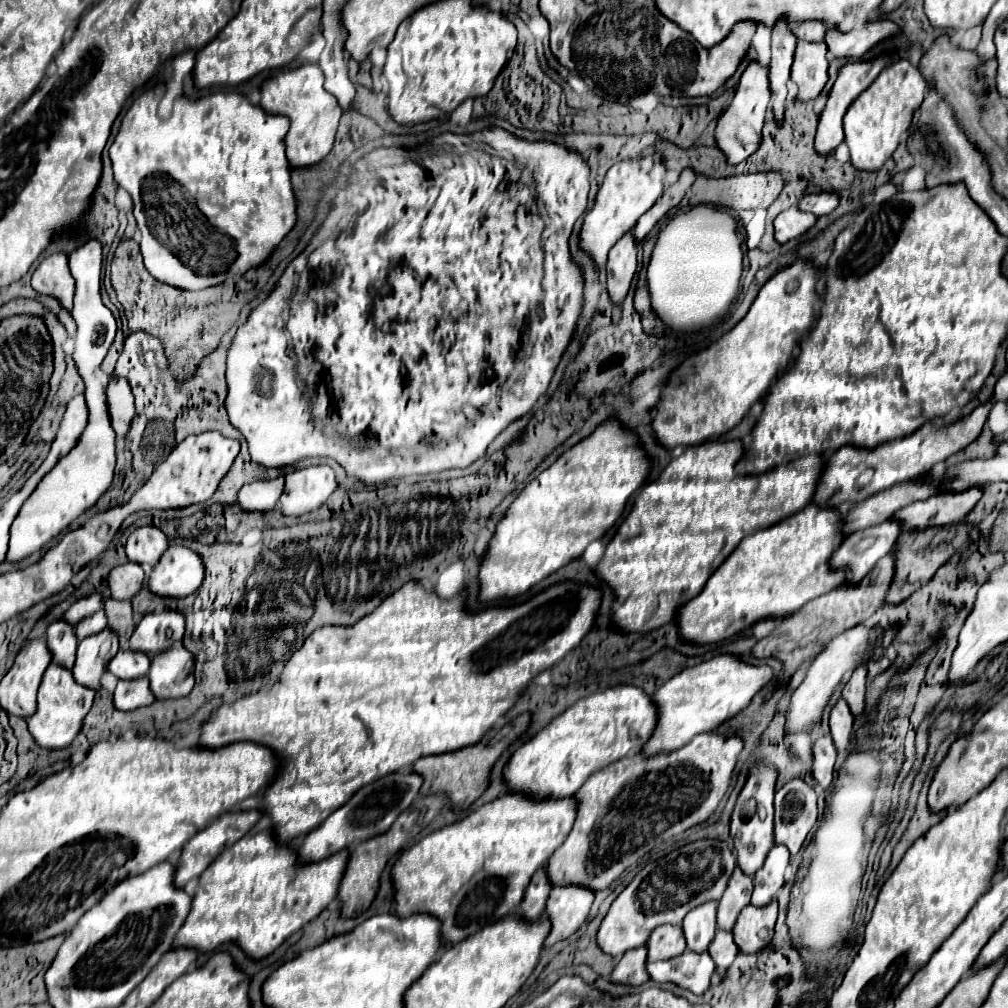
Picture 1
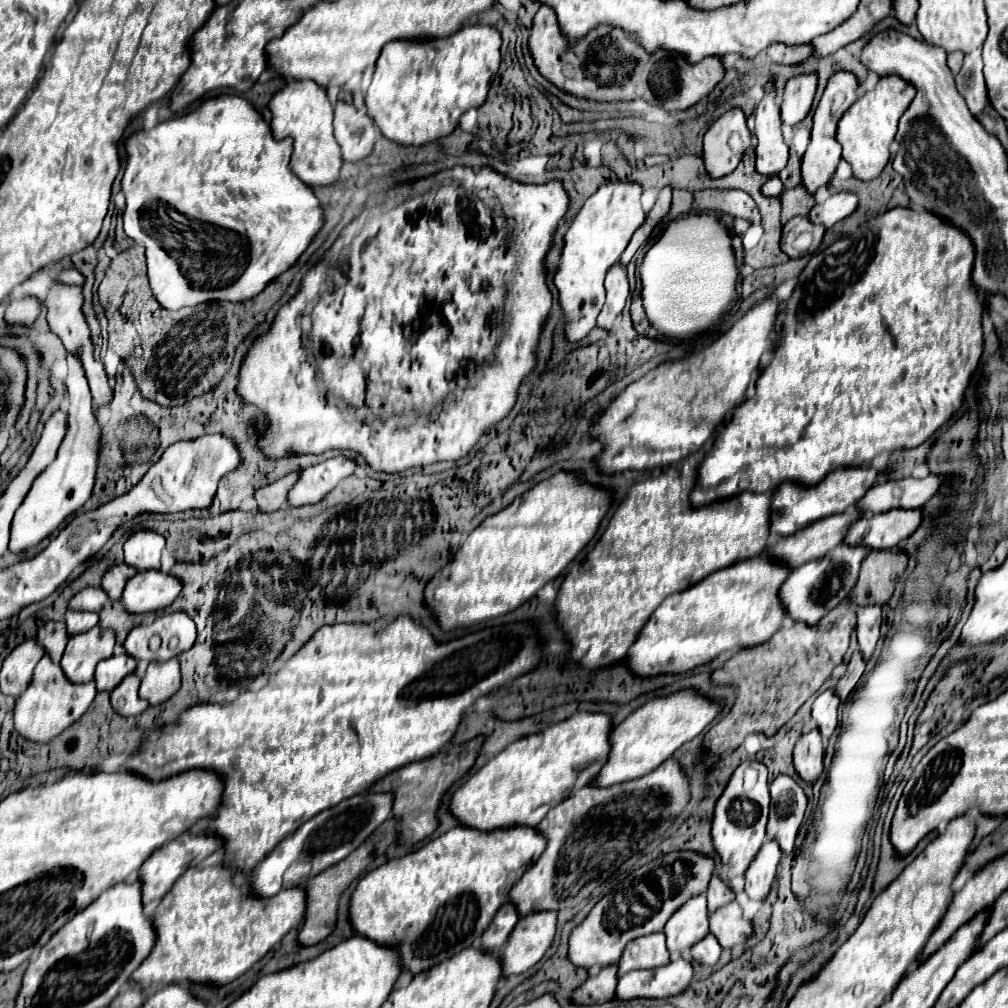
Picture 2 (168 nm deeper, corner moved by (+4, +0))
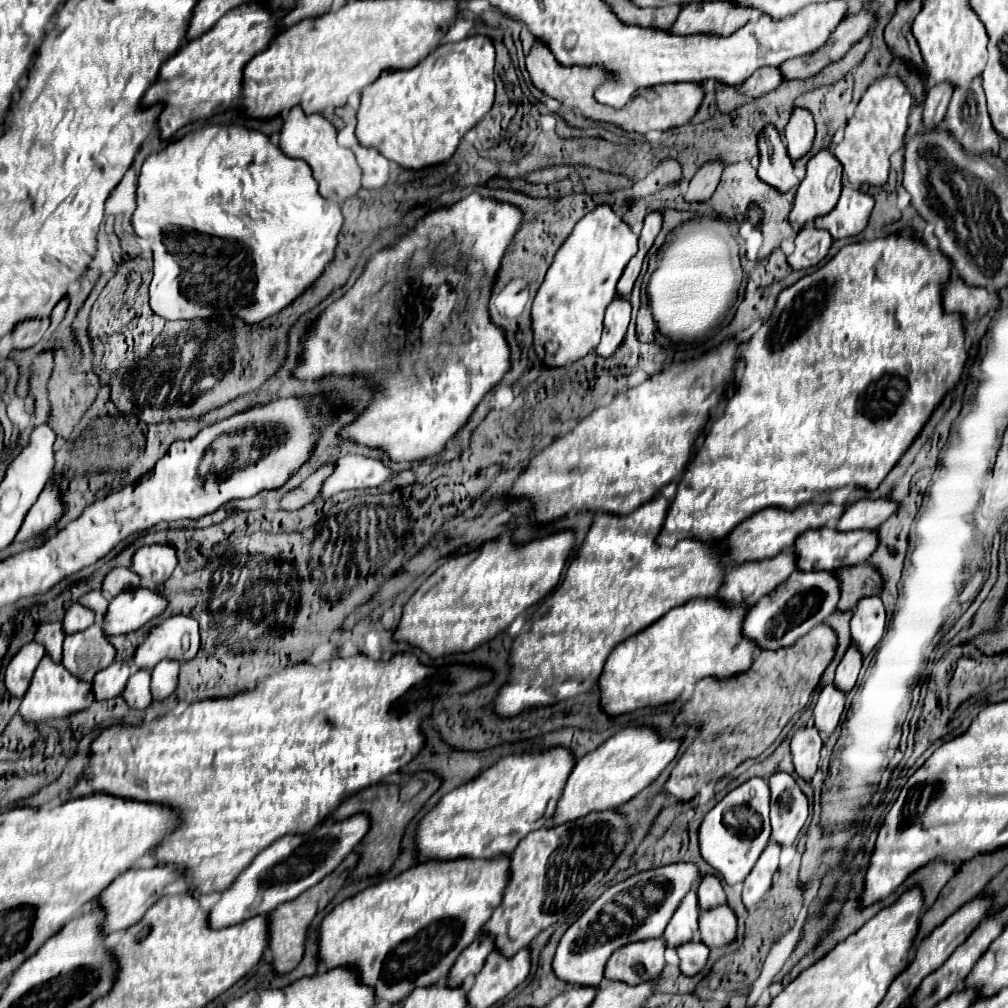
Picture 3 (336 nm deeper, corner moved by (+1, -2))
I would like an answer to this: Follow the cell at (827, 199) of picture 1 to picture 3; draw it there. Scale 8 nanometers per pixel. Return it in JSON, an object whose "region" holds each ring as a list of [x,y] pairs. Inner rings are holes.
{"region":[[[846,189],[842,191],[838,205],[824,217],[818,217],[814,221],[814,227],[826,229],[832,239],[846,239],[856,237],[862,233],[868,225],[870,213],[874,209],[874,199],[858,189]]]}

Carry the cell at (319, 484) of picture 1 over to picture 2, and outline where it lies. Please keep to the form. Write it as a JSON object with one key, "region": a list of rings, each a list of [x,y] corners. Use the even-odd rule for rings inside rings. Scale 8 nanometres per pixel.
{"region":[[[339,455],[299,471],[299,481],[287,493],[287,507],[319,503],[331,489],[337,487],[341,479],[349,477],[353,469],[355,469],[353,461]]]}

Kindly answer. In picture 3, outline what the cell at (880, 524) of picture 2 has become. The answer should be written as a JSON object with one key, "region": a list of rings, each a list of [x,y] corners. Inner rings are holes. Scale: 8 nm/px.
{"region":[[[820,527],[820,529],[808,529],[804,531],[796,543],[796,567],[798,571],[834,571],[838,567],[858,565],[864,563],[878,547],[878,537],[874,531],[850,531],[850,533],[838,533],[836,529]]]}

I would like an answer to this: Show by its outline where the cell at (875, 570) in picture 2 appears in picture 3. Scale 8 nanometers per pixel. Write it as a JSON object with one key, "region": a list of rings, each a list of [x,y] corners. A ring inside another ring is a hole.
{"region":[[[858,563],[854,567],[842,567],[834,571],[840,581],[840,601],[838,601],[838,611],[850,611],[856,607],[856,603],[862,597],[870,597],[872,593],[880,591],[880,573],[866,565]]]}

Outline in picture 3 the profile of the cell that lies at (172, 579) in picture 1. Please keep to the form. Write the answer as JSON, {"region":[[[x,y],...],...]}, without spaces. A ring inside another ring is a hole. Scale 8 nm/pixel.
{"region":[[[132,589],[124,591],[122,595],[116,595],[108,609],[106,609],[106,627],[104,635],[126,635],[140,627],[144,627],[148,621],[158,617],[166,609],[166,599],[148,589]]]}

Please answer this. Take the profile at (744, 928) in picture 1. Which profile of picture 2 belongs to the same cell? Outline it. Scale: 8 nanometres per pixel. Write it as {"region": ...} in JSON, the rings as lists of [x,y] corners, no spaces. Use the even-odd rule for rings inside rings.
{"region":[[[737,901],[717,909],[709,915],[709,929],[717,937],[723,949],[745,945],[753,935],[753,923],[743,917],[743,909]]]}

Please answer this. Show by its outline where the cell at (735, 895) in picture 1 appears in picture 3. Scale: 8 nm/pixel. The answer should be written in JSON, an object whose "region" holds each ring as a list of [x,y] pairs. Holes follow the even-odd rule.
{"region":[[[704,875],[698,885],[698,905],[700,909],[712,909],[720,903],[726,903],[724,889],[720,885],[720,879],[714,875]]]}

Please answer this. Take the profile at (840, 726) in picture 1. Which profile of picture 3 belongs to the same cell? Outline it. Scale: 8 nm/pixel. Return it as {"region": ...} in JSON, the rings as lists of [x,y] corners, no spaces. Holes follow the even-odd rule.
{"region":[[[832,683],[824,685],[814,705],[814,721],[818,731],[832,733],[840,721],[842,709],[844,709],[844,693],[838,691],[838,687],[834,687]]]}

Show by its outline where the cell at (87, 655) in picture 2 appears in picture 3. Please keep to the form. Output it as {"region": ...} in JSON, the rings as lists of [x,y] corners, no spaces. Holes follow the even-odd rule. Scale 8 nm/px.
{"region":[[[98,625],[78,631],[64,639],[62,665],[78,679],[92,681],[98,671],[114,661],[114,647],[104,637]]]}

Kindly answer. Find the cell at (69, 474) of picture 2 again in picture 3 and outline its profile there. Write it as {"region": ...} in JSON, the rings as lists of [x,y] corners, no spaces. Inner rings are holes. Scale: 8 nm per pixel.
{"region":[[[50,483],[38,501],[30,507],[18,535],[14,541],[28,541],[36,535],[42,535],[58,517],[62,515],[62,501],[60,501],[60,491],[54,483]]]}

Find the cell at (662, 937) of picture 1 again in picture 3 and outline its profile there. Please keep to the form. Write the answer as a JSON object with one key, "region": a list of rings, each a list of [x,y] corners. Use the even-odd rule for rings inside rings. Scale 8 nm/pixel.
{"region":[[[646,939],[628,943],[614,951],[606,963],[604,977],[610,981],[622,981],[638,985],[656,979],[664,969],[664,943],[660,939]]]}

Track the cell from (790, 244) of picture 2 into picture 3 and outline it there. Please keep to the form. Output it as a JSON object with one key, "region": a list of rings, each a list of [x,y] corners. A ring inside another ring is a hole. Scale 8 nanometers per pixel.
{"region":[[[808,227],[796,235],[794,243],[796,243],[796,249],[788,257],[790,267],[792,269],[808,269],[808,267],[818,265],[820,259],[824,259],[828,255],[830,245],[832,245],[832,237],[828,231]]]}

